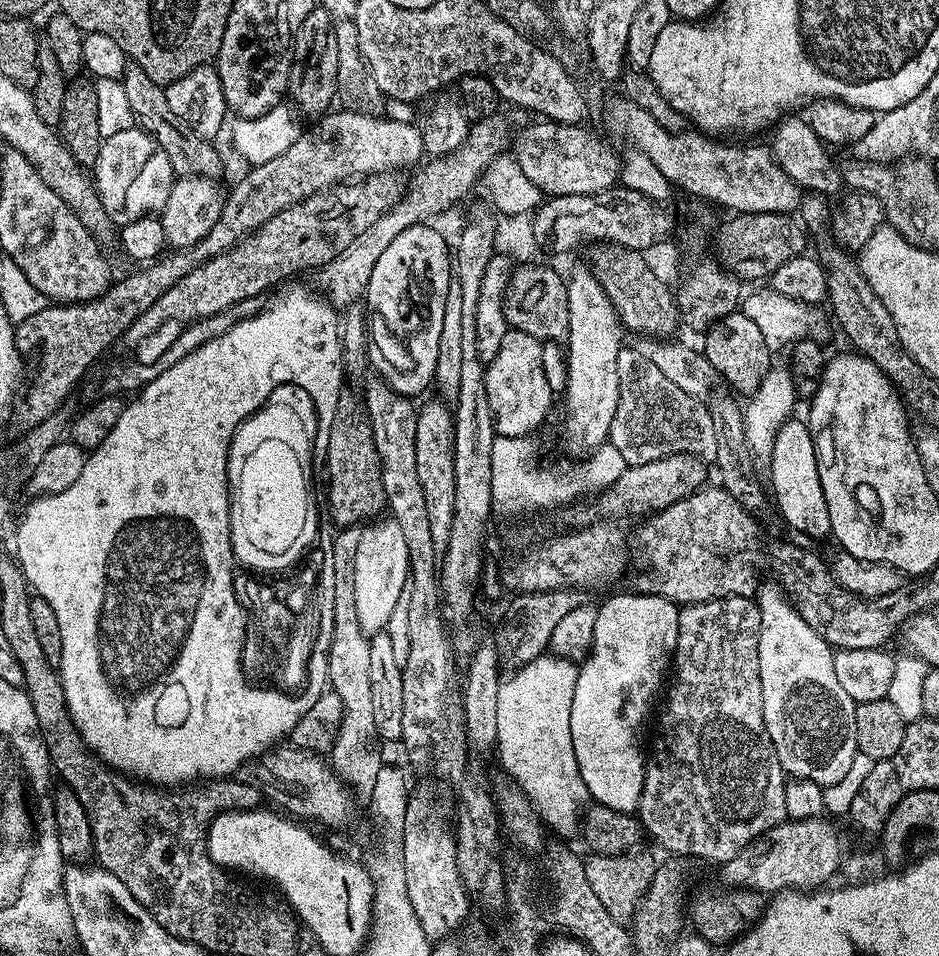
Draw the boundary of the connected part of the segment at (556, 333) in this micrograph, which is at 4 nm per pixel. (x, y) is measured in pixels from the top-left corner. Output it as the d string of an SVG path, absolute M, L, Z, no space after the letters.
M539 262L521 263L512 273L502 297L504 316L513 329L530 334L541 342L563 341L568 334L568 286L565 277Z

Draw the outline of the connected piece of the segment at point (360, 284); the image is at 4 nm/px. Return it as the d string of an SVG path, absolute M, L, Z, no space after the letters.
M497 112L493 116L479 119L479 125L469 127L466 138L460 136L461 145L448 148L448 152L426 153L427 163L411 178L406 194L403 193L395 206L385 211L377 222L372 223L365 233L360 234L344 253L325 269L324 275L328 280L327 299L333 307L340 306L339 309L344 310L365 297L376 262L394 238L398 238L398 234L402 234L410 226L431 221L434 219L432 217L448 211L469 194L493 158L503 155L505 151L506 134L502 130L502 116Z

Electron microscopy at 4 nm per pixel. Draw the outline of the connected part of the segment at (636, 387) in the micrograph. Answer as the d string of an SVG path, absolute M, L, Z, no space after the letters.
M628 346L621 347L618 354L618 406L614 410L614 418L610 422L608 440L611 447L625 461L625 465L645 464L658 458L666 458L670 454L690 452L694 456L715 457L718 452L716 423L712 421L709 405L703 399L690 394L670 382L670 378L662 374L651 355L643 356Z

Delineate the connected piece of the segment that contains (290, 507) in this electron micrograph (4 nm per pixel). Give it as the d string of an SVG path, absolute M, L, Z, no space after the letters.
M268 404L261 412L256 412L252 417L241 419L238 427L232 434L232 446L228 454L228 479L231 489L231 516L230 526L232 530L232 546L235 559L245 564L248 568L257 568L257 573L263 572L282 572L290 569L288 560L292 558L284 558L284 554L276 554L276 552L284 552L286 548L292 546L292 542L296 540L298 532L302 530L304 524L304 512L306 512L306 498L314 498L317 493L312 487L312 444L308 441L308 432L304 429L304 424L300 421L300 416L288 404Z

